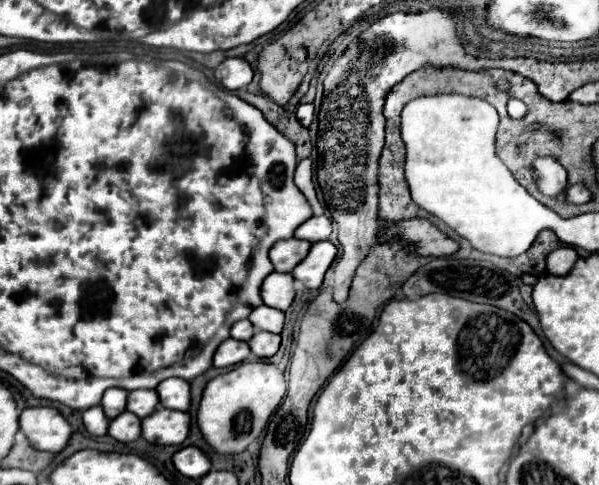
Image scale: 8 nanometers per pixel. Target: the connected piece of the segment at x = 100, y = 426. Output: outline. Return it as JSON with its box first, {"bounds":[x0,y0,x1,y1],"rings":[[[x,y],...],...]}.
{"bounds":[83,406,109,436],"rings":[[[91,406],[91,408],[83,410],[83,424],[85,424],[85,428],[87,428],[89,434],[93,434],[93,436],[105,436],[109,420],[103,414],[101,406]]]}

